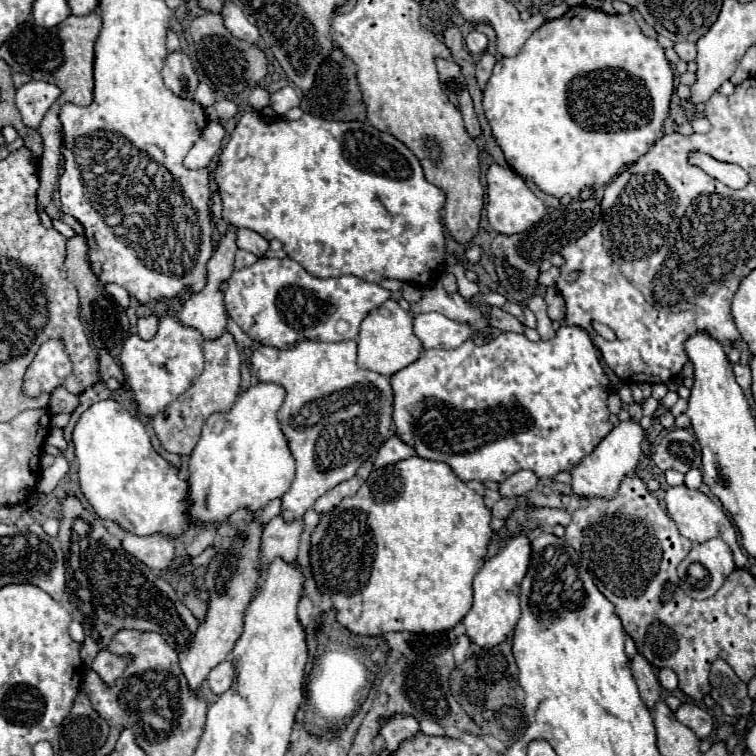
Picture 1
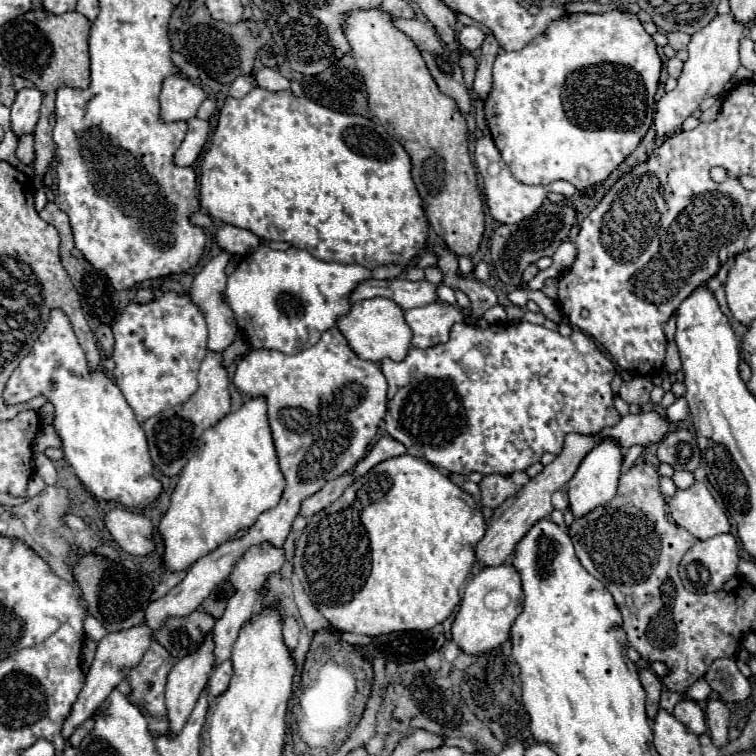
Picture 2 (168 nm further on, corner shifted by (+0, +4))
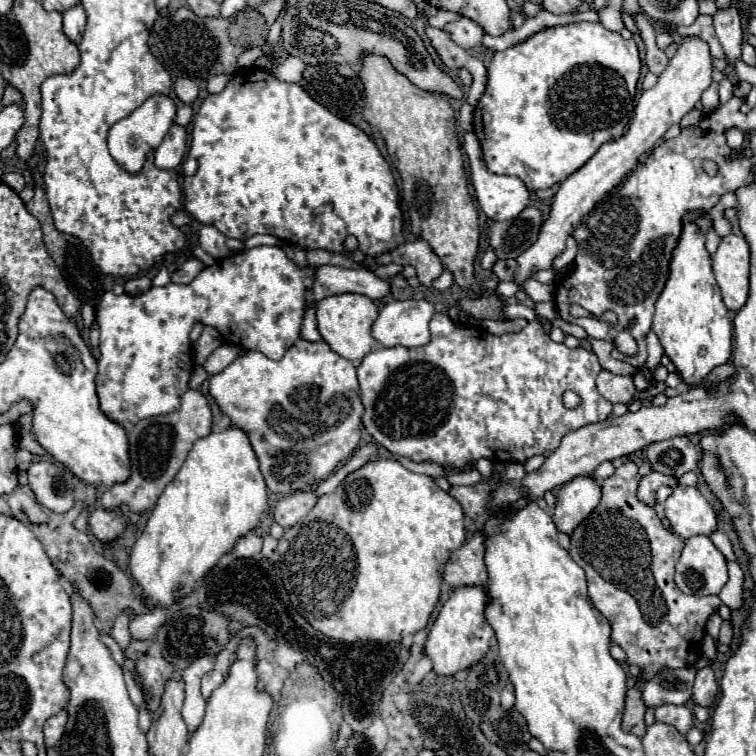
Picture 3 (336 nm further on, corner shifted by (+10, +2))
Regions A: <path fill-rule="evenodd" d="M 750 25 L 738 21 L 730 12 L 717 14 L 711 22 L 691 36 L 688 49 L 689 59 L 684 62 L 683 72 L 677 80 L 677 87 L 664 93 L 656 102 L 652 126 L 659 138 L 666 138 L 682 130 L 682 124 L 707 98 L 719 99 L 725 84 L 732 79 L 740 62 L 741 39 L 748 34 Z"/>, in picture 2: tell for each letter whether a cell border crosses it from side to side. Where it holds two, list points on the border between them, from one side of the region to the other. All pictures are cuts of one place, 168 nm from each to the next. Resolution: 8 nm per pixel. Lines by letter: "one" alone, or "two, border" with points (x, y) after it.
A: one

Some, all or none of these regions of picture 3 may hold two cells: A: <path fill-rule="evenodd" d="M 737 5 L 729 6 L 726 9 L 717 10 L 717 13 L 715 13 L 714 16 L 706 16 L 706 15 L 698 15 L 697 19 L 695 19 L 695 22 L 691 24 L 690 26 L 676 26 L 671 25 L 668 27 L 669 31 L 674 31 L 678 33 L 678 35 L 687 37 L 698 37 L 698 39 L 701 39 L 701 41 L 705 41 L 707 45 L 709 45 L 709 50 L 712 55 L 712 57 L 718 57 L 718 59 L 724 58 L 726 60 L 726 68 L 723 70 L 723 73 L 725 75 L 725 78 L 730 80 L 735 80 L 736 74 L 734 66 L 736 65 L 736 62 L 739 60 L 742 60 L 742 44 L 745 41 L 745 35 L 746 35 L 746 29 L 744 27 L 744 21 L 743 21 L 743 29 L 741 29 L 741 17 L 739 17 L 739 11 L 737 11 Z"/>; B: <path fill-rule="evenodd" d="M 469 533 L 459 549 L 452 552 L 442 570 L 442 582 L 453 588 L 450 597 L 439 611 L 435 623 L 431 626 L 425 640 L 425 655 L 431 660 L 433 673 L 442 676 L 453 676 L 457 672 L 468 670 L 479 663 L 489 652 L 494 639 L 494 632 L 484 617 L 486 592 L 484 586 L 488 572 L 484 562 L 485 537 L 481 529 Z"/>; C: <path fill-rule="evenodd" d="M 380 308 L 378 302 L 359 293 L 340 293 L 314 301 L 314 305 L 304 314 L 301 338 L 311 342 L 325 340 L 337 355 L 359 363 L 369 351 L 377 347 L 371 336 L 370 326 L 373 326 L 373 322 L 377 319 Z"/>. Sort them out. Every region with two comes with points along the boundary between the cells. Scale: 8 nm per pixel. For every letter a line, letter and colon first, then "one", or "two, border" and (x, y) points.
A: two, border (712, 16), (713, 32), (720, 44), (724, 57)
B: two, border (483, 587), (468, 585), (453, 589)
C: two, border (313, 305), (316, 328), (322, 339)

